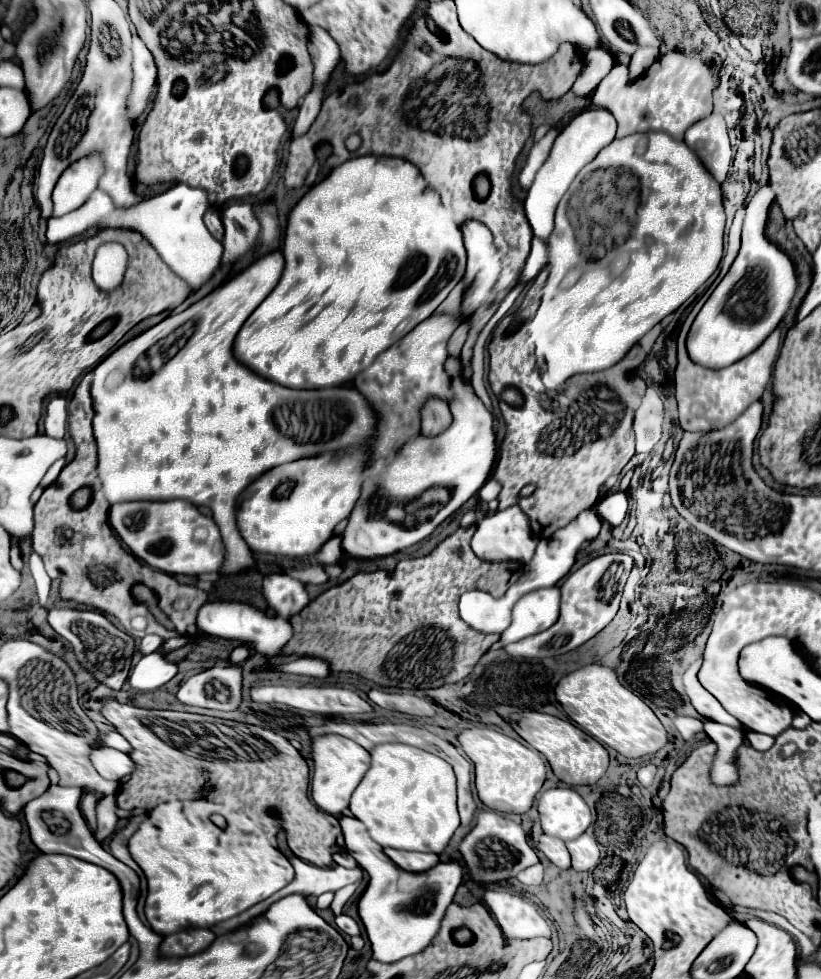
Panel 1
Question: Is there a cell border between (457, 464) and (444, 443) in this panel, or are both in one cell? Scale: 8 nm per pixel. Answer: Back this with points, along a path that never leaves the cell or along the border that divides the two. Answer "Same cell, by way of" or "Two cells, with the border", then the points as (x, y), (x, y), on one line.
Same cell, by way of (454, 454)

